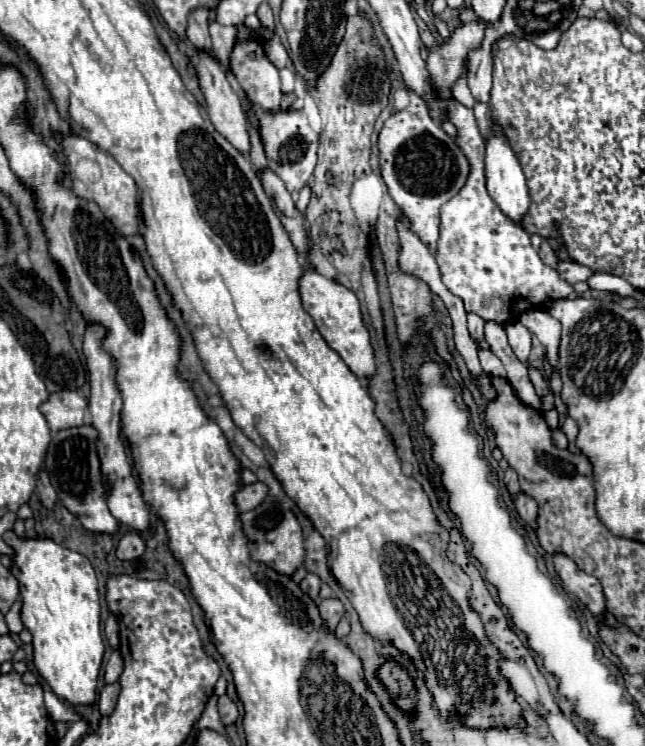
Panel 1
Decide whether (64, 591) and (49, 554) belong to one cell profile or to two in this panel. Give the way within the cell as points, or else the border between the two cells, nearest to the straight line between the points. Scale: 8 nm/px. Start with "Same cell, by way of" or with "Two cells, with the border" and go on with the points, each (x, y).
Same cell, by way of (57, 573)

